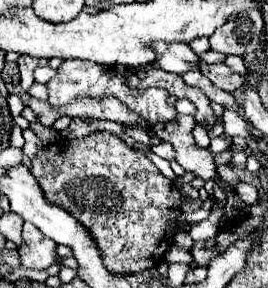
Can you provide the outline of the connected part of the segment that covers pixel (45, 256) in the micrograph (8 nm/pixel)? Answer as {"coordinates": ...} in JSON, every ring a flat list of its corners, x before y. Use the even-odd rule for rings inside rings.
{"coordinates":[[25,223,22,228,23,242,19,245,19,255,25,267,29,269,47,269,59,265,61,257,57,255,57,243,45,237,33,223]]}

